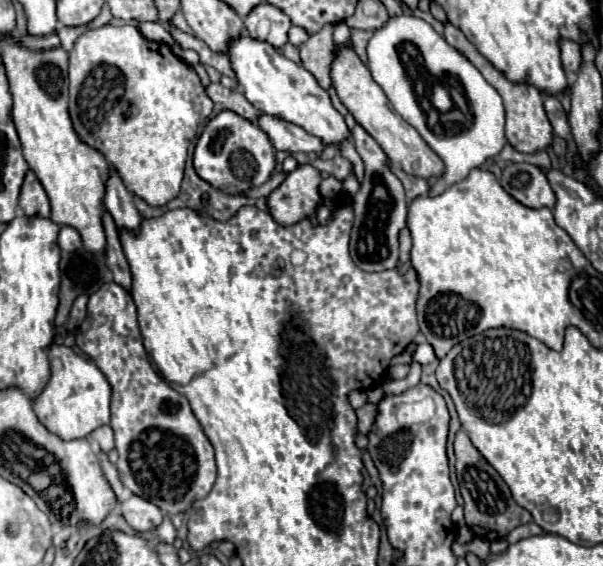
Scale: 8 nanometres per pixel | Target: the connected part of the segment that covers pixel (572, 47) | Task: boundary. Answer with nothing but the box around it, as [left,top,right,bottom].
[560,40,582,82]

